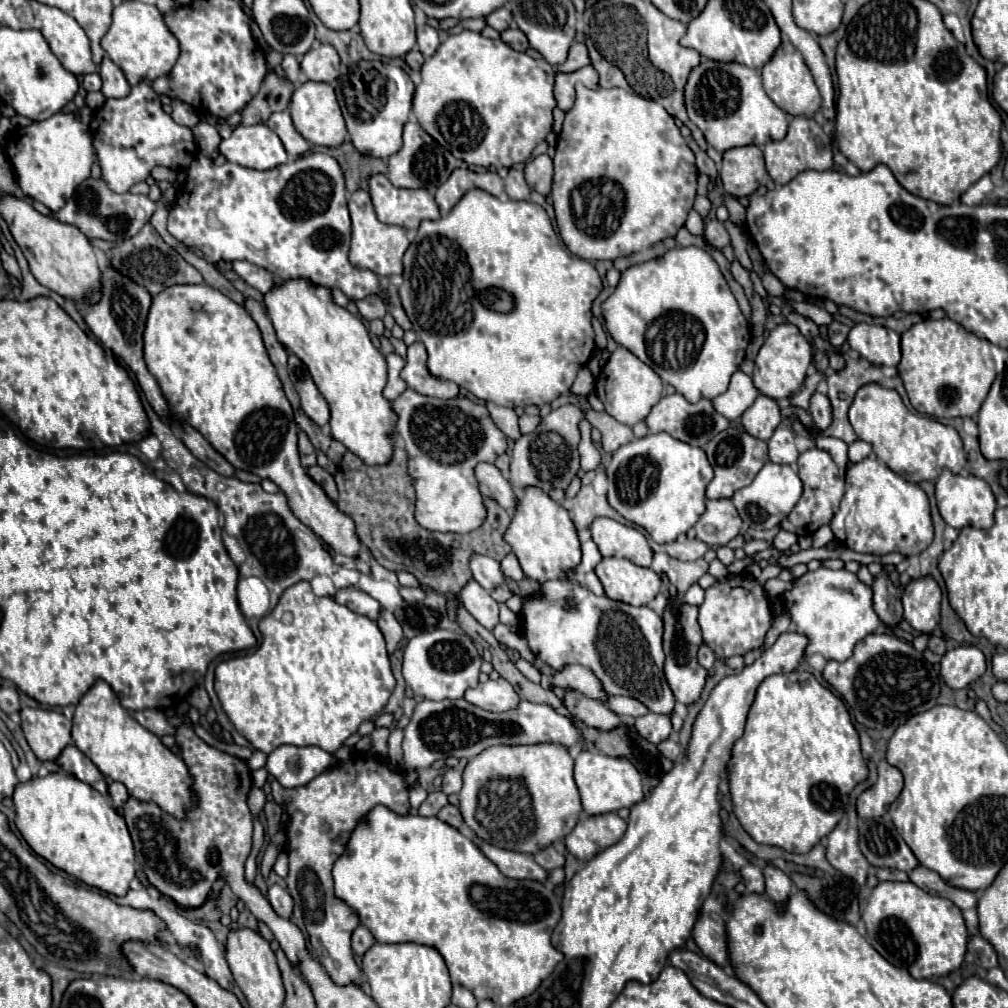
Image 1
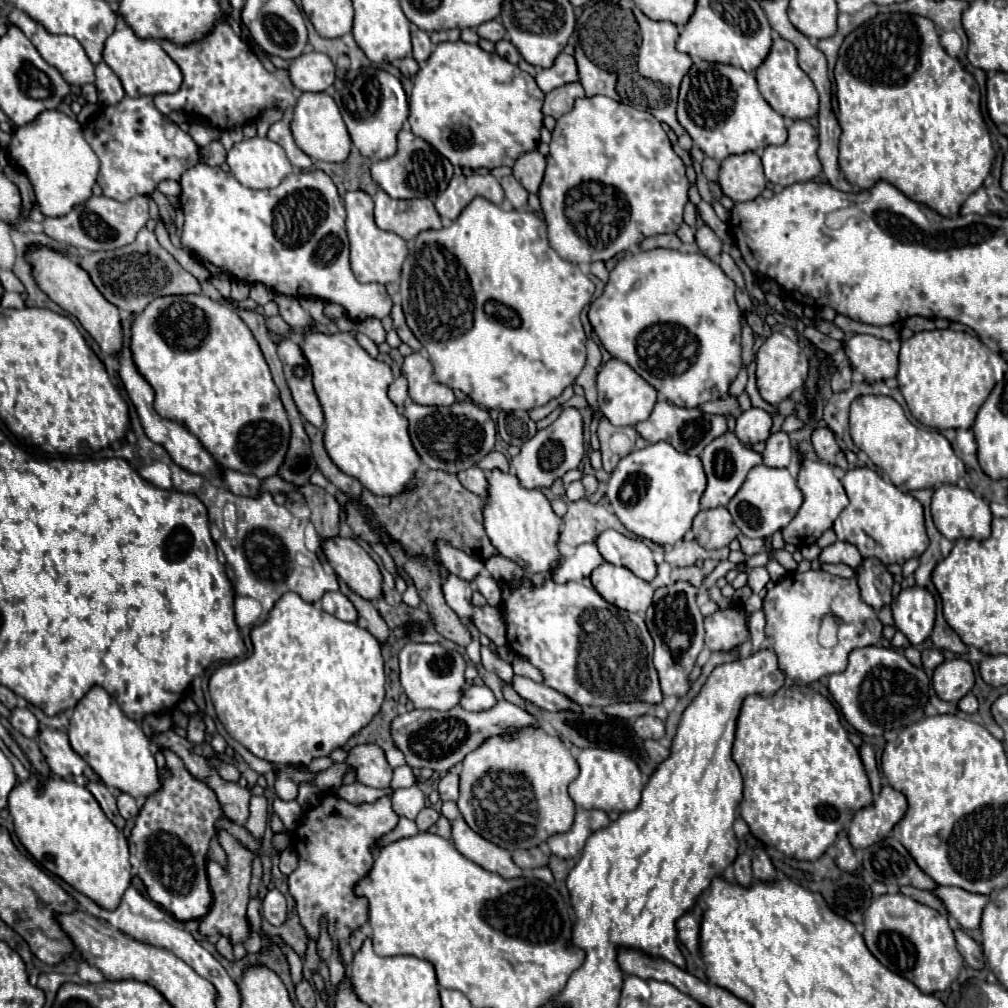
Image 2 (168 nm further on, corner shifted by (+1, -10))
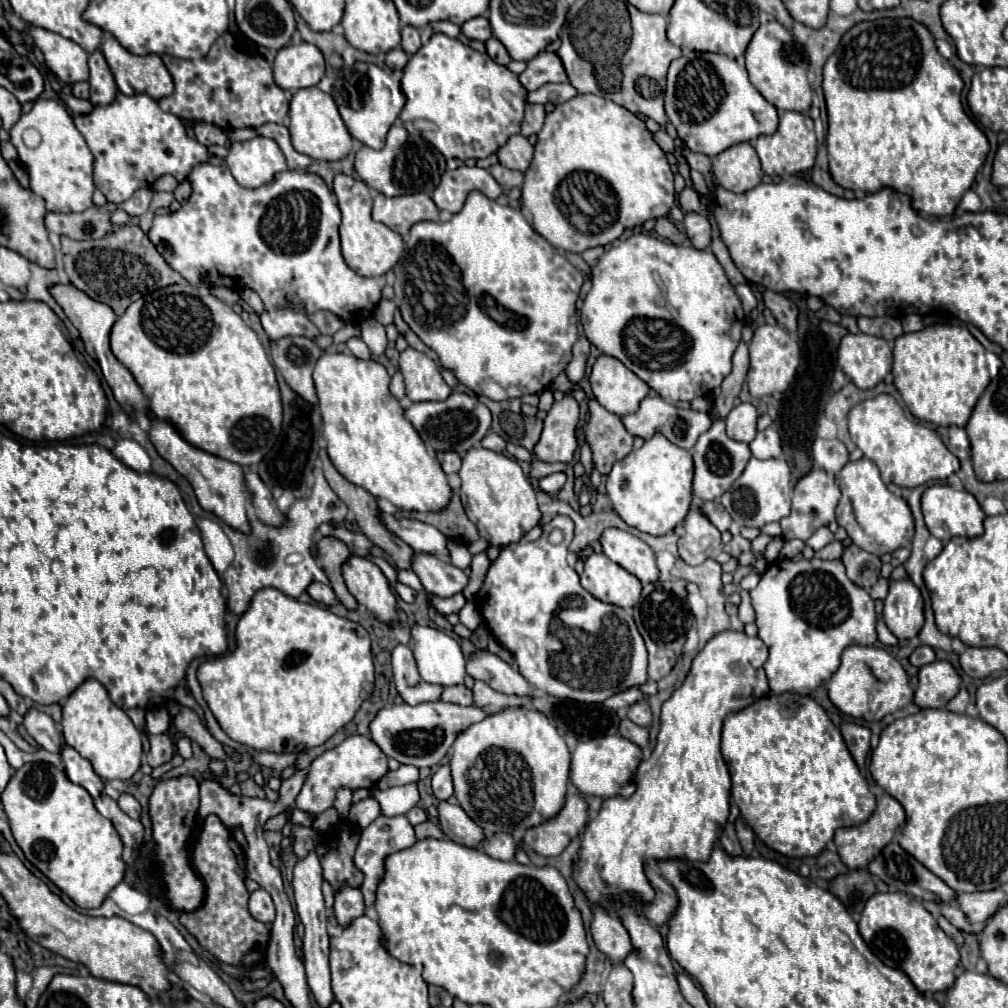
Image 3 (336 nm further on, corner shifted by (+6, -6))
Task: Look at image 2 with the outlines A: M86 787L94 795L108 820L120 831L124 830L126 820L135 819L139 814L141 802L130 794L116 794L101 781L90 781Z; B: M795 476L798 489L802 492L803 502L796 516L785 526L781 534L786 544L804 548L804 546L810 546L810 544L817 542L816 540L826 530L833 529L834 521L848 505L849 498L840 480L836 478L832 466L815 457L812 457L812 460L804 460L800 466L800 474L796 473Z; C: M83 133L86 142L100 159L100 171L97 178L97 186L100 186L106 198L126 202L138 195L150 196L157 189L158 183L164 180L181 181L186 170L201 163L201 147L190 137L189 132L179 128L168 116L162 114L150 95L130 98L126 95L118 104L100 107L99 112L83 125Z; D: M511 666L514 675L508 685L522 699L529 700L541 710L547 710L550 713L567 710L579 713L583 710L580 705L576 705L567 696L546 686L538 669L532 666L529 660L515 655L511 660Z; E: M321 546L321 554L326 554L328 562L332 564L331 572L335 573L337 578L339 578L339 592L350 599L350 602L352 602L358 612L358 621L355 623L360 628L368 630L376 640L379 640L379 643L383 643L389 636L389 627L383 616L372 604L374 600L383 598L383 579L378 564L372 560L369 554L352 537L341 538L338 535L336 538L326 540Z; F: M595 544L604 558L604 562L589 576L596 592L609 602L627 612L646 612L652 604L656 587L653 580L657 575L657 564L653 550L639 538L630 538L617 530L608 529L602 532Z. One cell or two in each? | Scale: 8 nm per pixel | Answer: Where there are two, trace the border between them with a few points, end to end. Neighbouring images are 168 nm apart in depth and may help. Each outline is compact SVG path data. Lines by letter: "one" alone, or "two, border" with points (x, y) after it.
A: two, border (117, 794), (117, 810), (126, 819)
B: one
C: one
D: two, border (514, 673), (528, 677), (542, 683)
E: two, border (339, 581), (342, 580), (371, 603)
F: two, border (604, 561), (623, 565), (652, 584)

